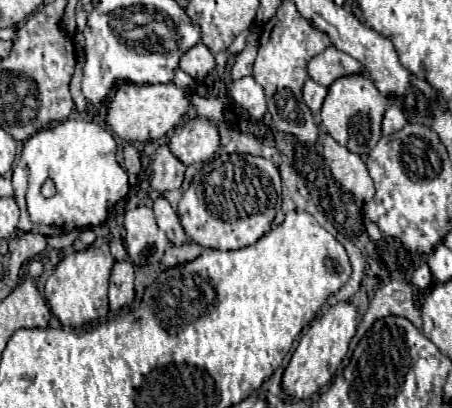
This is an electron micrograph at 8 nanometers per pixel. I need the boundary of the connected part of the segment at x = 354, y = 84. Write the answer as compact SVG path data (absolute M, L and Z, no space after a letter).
M345 76L329 86L329 94L321 108L321 126L347 150L369 154L381 138L381 120L389 104L389 98L385 98L367 76Z

